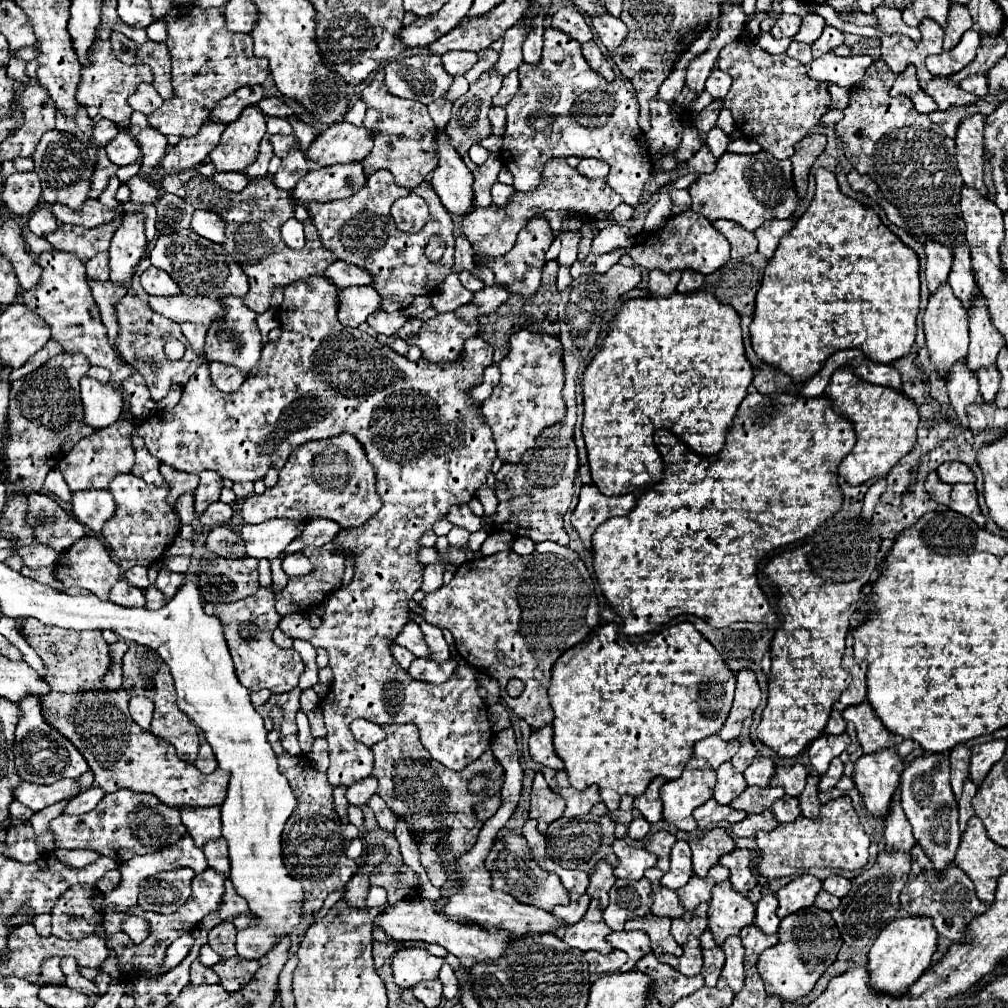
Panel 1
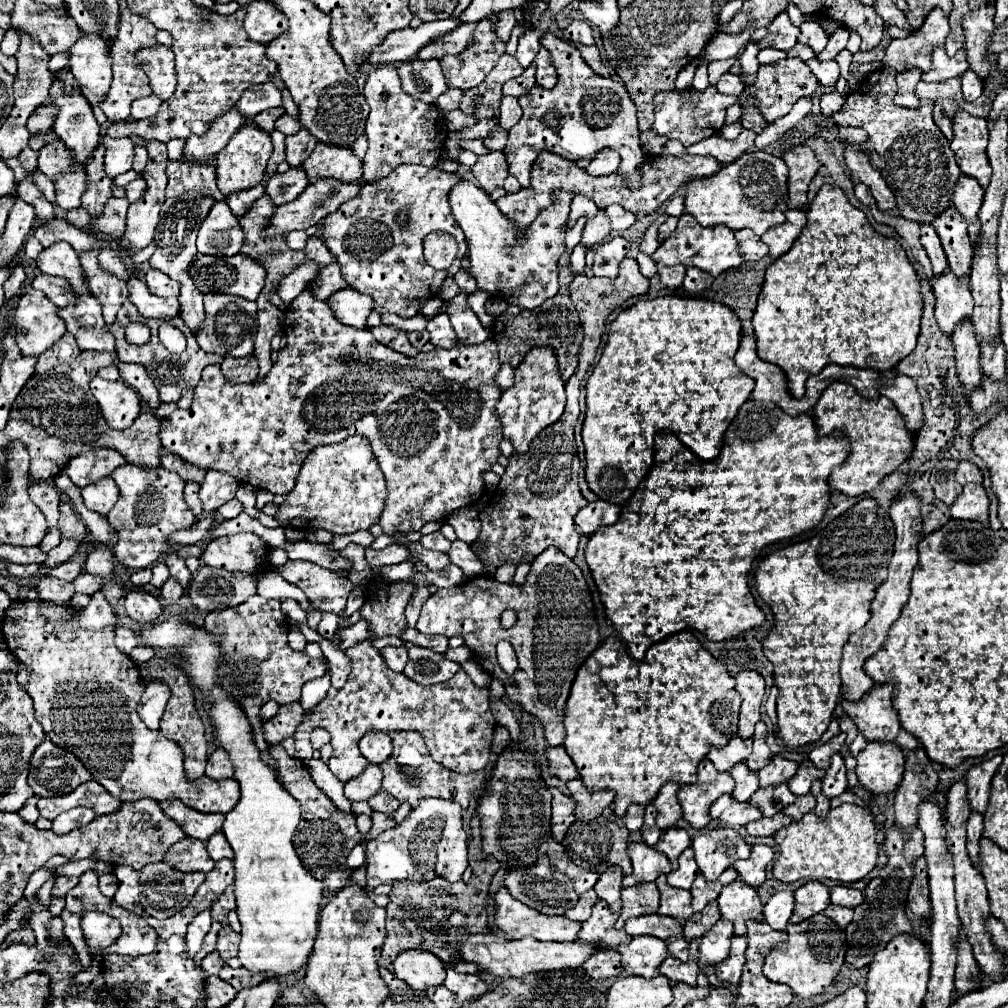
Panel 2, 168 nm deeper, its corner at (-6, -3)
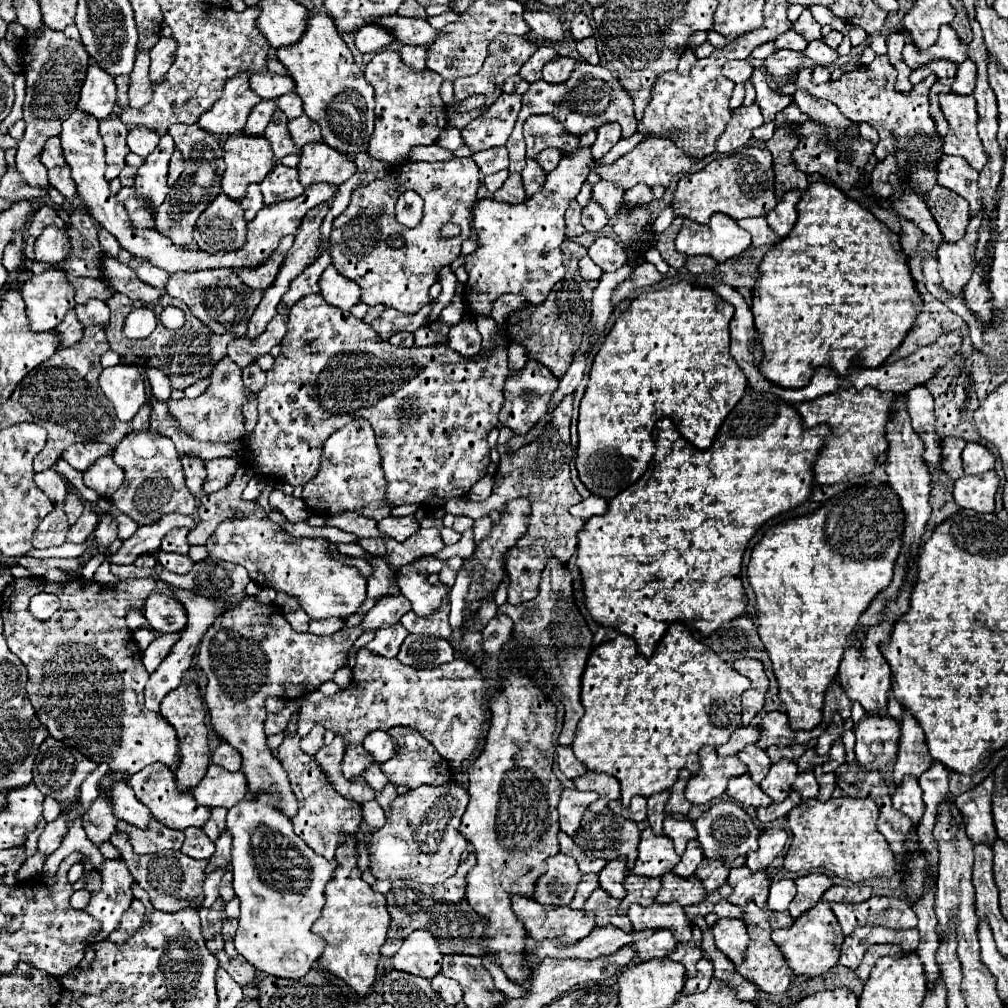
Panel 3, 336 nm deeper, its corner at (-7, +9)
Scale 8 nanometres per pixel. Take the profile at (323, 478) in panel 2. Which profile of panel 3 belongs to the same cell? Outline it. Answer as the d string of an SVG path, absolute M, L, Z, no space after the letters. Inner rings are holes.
M353 420L325 440L321 468L317 476L303 486L301 498L311 514L325 518L353 510L379 522L391 514L391 506L387 504L385 508L385 478L379 448L375 444L373 428L367 420Z

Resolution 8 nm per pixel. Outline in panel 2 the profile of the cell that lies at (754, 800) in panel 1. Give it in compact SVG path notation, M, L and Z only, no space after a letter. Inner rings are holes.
M780 784L780 786L772 786L772 788L760 788L750 798L752 804L760 806L764 816L774 816L784 806L792 804L792 800L796 800L796 796L790 792L788 784Z

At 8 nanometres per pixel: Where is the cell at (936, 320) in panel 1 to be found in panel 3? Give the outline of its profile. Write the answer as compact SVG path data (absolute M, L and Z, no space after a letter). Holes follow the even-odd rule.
M983 210L969 220L967 232L959 242L941 242L937 250L939 258L939 276L941 286L959 296L963 286L969 282L975 270L975 244L977 244L977 230L981 226Z

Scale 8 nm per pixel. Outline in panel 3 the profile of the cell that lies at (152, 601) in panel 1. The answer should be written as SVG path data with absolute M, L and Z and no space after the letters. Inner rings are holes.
M159 552L157 554L157 562L167 568L169 572L175 574L187 574L193 568L193 560L189 556L181 556L181 554L169 554L169 552Z

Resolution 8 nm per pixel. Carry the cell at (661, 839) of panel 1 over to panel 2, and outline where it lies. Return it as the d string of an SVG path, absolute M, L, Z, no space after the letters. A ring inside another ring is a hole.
M668 828L654 848L664 852L670 858L672 866L676 866L678 864L678 856L690 846L690 842L692 840L690 840L690 836L688 836L688 832L684 828Z

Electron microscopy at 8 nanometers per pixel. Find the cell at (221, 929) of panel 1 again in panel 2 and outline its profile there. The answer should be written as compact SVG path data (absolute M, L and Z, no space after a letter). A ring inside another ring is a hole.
M224 926L218 934L218 946L216 950L220 952L222 960L228 964L228 966L234 966L238 968L240 966L240 960L238 960L238 944L240 944L240 934L236 934L230 926Z

